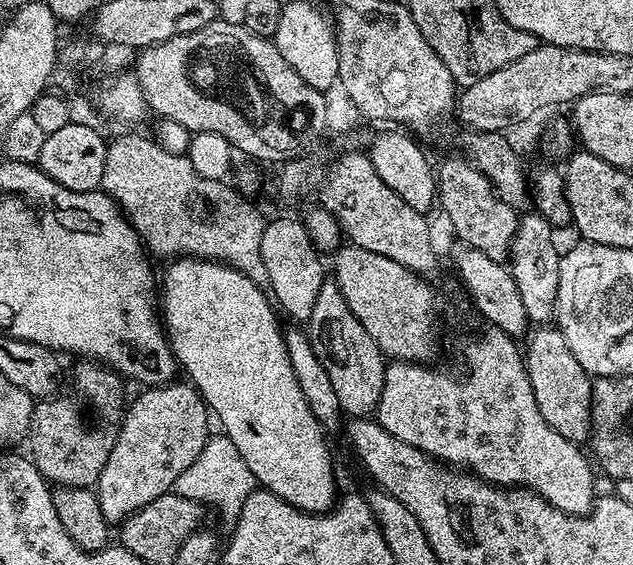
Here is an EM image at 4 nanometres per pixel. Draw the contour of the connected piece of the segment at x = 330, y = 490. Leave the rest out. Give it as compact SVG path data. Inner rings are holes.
M177 257L167 264L169 266L164 270L164 278L162 274L162 325L164 332L168 335L168 343L172 349L172 355L176 357L179 369L183 373L184 370L188 373L187 381L195 386L200 393L204 403L208 405L209 411L214 415L215 421L216 418L220 421L219 429L230 440L234 440L234 448L238 448L242 460L246 460L246 468L250 468L250 472L254 472L257 483L263 489L277 494L279 498L286 500L286 504L299 510L305 510L308 514L322 514L324 511L332 509L337 501L338 493L336 494L336 474L332 471L332 454L328 451L327 440L324 439L326 430L320 425L314 412L310 412L310 404L306 404L306 396L302 396L302 388L298 388L298 376L294 376L294 364L290 364L288 346L284 343L282 326L276 323L276 314L272 311L274 306L269 295L267 293L264 295L262 292L264 290L242 271L235 270L223 262L208 261L204 258Z

